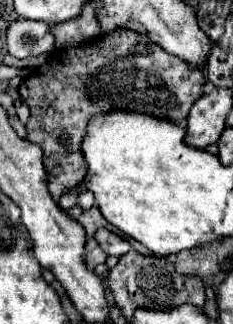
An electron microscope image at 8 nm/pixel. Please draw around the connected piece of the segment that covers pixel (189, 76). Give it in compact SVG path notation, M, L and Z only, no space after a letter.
M129 29L101 35L93 43L63 49L47 57L41 67L21 81L19 95L31 109L25 125L27 139L43 149L47 189L53 201L59 205L61 195L77 187L85 177L81 139L89 115L121 107L137 109L185 127L191 105L203 95L203 85L205 75L201 69L187 65L183 59L163 51L149 37Z

